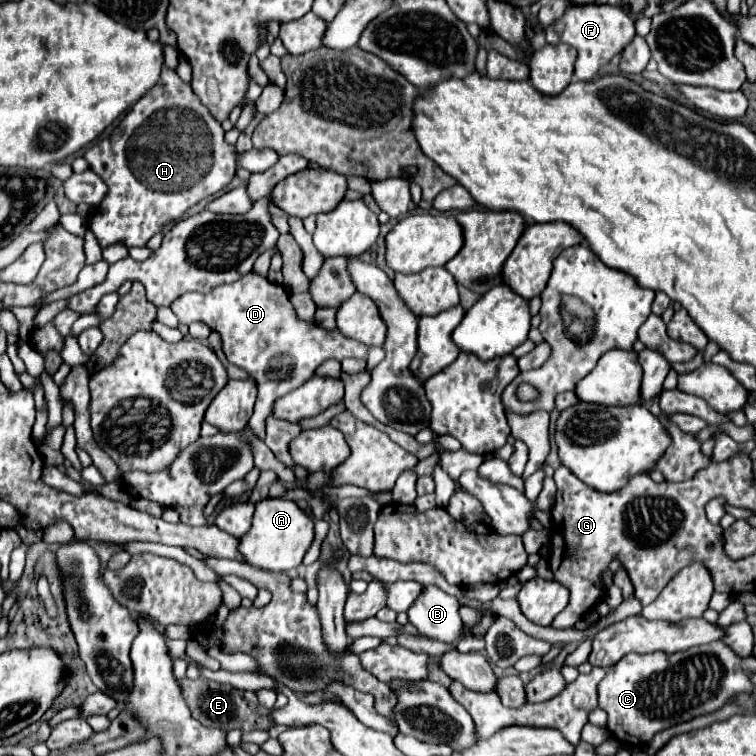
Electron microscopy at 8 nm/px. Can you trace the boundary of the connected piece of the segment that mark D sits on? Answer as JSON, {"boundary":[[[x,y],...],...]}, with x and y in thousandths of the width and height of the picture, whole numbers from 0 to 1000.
{"boundary":[[[329,360],[311,376],[287,378],[276,389],[247,386],[237,397],[231,397],[231,402],[226,402],[226,410],[239,429],[271,426],[279,437],[290,439],[300,476],[327,489],[340,505],[343,521],[329,563],[343,571],[345,582],[351,579],[351,553],[361,545],[361,534],[366,526],[411,500],[417,495],[417,487],[427,476],[438,471],[446,471],[446,476],[464,471],[485,474],[488,463],[488,458],[483,455],[459,450],[448,442],[448,437],[433,439],[422,431],[398,426],[390,418],[380,384],[374,378],[358,376],[351,365],[343,365],[337,360]]]}

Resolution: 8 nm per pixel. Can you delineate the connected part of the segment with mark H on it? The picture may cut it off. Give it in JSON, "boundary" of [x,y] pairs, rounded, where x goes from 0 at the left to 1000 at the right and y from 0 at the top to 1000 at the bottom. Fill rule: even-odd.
{"boundary":[[[216,90],[205,116],[163,153],[147,180],[118,193],[110,209],[144,246],[139,265],[126,280],[120,278],[118,286],[118,302],[134,325],[144,325],[155,317],[165,320],[165,325],[192,325],[205,307],[213,307],[218,296],[239,288],[255,270],[300,249],[313,228],[313,196],[298,188],[298,172],[258,127],[255,116],[224,90]]]}

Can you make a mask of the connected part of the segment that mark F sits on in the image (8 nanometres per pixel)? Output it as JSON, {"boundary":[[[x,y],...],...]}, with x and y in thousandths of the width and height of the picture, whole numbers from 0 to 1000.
{"boundary":[[[774,5],[774,8],[753,8],[750,16],[729,34],[721,37],[724,56],[726,58],[755,58],[763,66],[763,90],[761,101],[766,106],[782,106],[771,103],[779,98],[790,98],[798,85],[803,85],[813,71],[819,71],[827,58],[835,56],[840,48],[840,29],[819,11],[806,5]]]}

